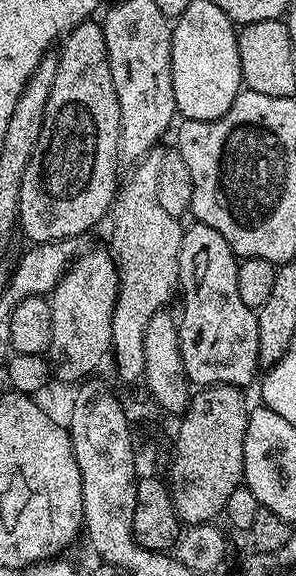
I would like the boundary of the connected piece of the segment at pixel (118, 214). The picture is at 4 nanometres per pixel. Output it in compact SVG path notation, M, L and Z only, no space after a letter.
M155 148L133 167L134 170L130 174L130 179L125 179L125 182L119 189L114 204L112 213L109 215L108 223L110 222L110 243L114 256L114 263L118 266L118 299L116 300L116 308L112 314L112 362L118 365L118 374L126 382L134 382L141 379L144 375L144 334L148 328L148 324L152 320L152 316L163 313L167 309L166 306L170 302L170 297L175 297L176 291L179 289L178 284L178 265L180 264L180 240L182 239L182 231L184 229L179 219L168 216L168 212L164 212L164 207L160 205L160 160L162 159L162 150Z

